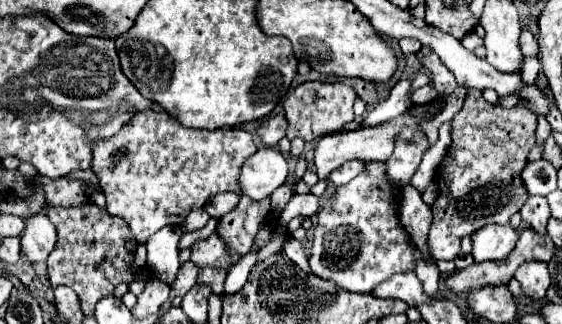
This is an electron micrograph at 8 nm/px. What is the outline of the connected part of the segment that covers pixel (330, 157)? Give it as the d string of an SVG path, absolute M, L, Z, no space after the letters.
M436 95L428 105L426 111L422 115L412 115L410 111L384 121L380 125L360 125L354 131L338 131L338 133L328 133L324 139L320 139L320 143L316 145L316 173L320 179L326 179L330 175L330 171L338 169L342 163L350 161L350 159L360 159L360 161L386 161L392 151L394 151L394 141L398 137L398 133L404 127L412 127L412 129L420 129L422 121L430 121L436 115L442 113L442 109L446 107L446 97Z

